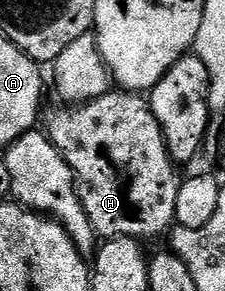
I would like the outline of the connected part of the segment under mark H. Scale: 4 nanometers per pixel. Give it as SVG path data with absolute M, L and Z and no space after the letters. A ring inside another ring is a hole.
M114 88L111 89L110 93L100 96L96 100L75 105L73 109L62 109L66 110L56 111L55 114L47 120L46 126L44 122L44 130L50 141L53 142L54 147L64 156L68 168L72 168L74 180L78 188L78 199L84 204L84 212L92 224L95 235L102 240L109 240L111 238L132 238L135 240L143 240L142 238L158 238L161 234L162 237L169 235L172 227L175 225L174 217L176 216L176 198L180 196L183 175L181 173L178 174L179 167L176 165L174 157L168 152L166 141L164 140L164 132L160 128L160 124L152 112L149 101L147 101L141 93Z

